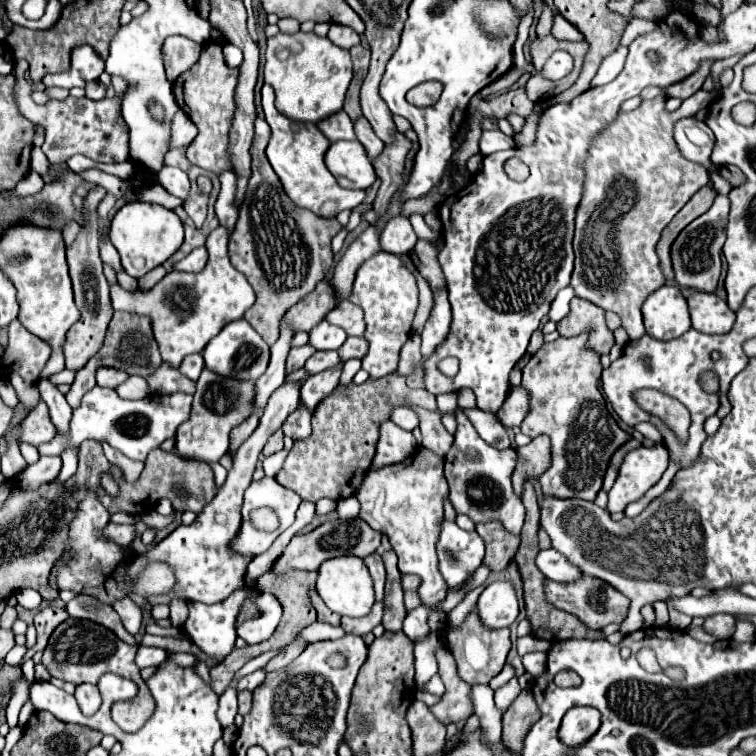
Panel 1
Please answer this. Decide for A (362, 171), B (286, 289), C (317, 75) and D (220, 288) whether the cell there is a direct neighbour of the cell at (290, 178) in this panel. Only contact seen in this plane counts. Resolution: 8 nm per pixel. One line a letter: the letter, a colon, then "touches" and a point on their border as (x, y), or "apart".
A: touches (334, 176)
B: touches (278, 176)
C: touches (282, 112)
D: apart

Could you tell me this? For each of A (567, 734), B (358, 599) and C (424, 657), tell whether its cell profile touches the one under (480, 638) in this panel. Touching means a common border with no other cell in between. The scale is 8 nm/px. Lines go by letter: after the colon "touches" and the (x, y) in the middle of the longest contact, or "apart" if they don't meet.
A: apart
B: apart
C: touches (442, 638)

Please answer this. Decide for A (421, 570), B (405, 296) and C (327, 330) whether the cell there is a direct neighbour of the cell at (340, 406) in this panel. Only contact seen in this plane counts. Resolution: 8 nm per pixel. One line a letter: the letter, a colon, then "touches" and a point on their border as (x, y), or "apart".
A: touches (361, 482)
B: touches (383, 377)
C: apart

